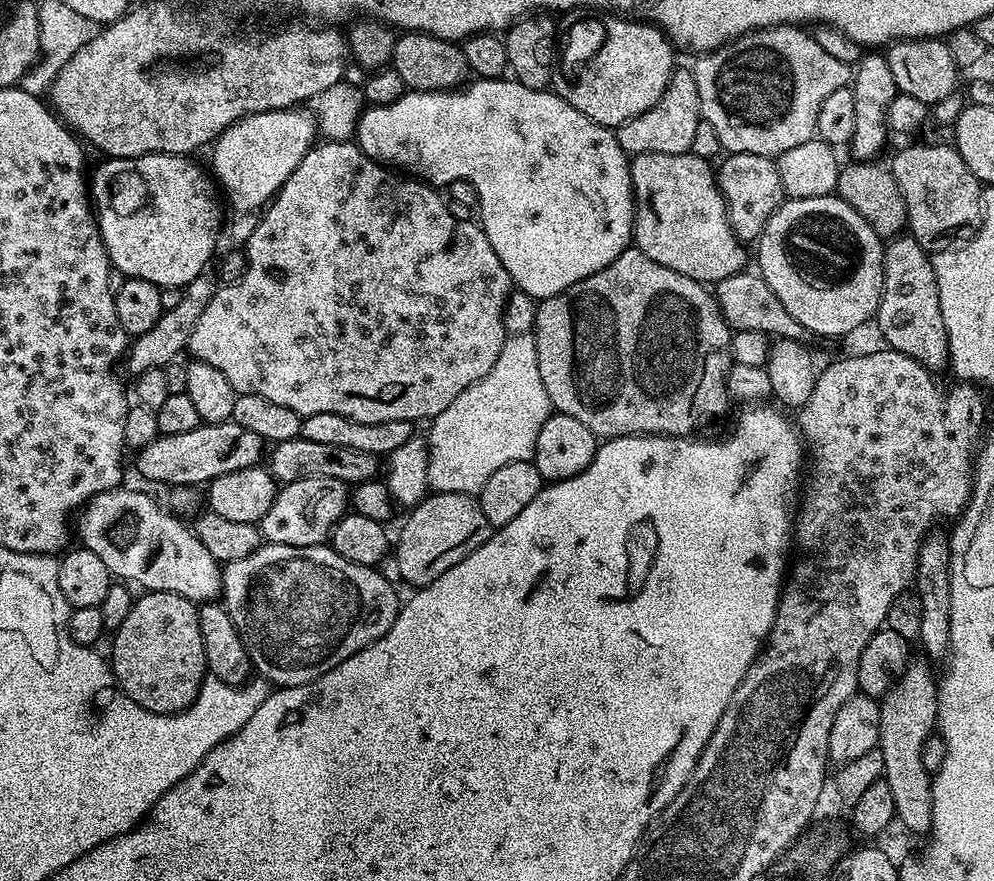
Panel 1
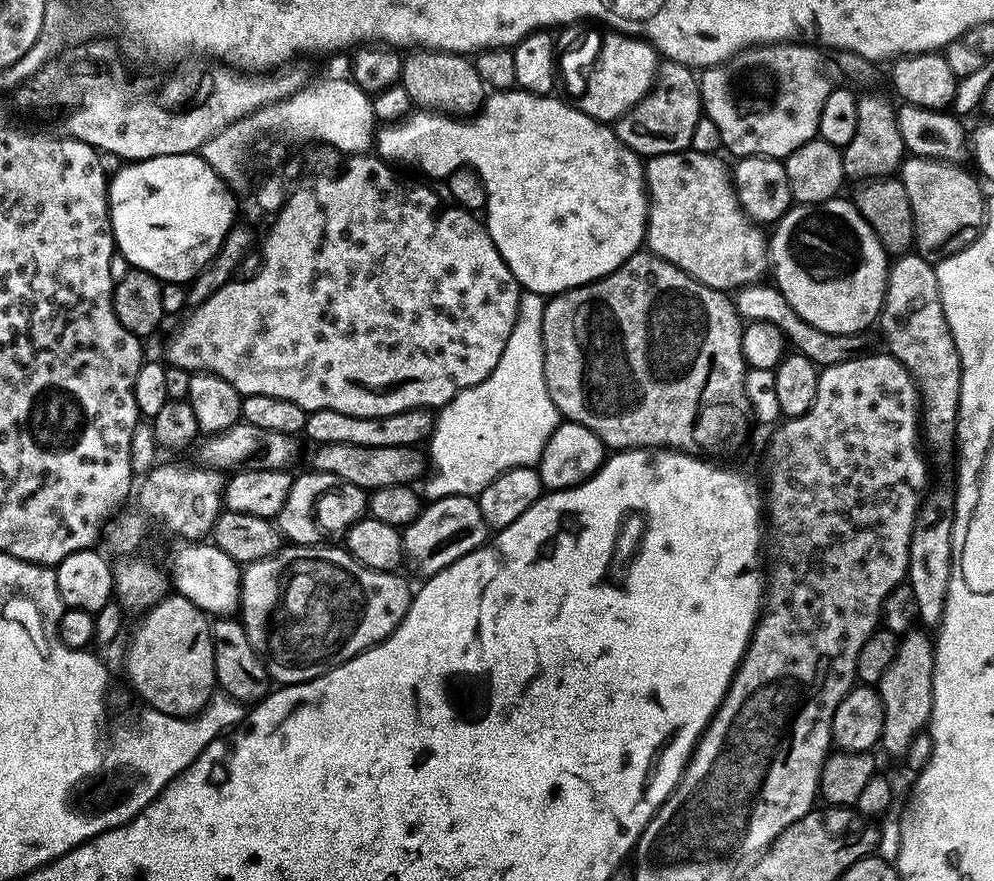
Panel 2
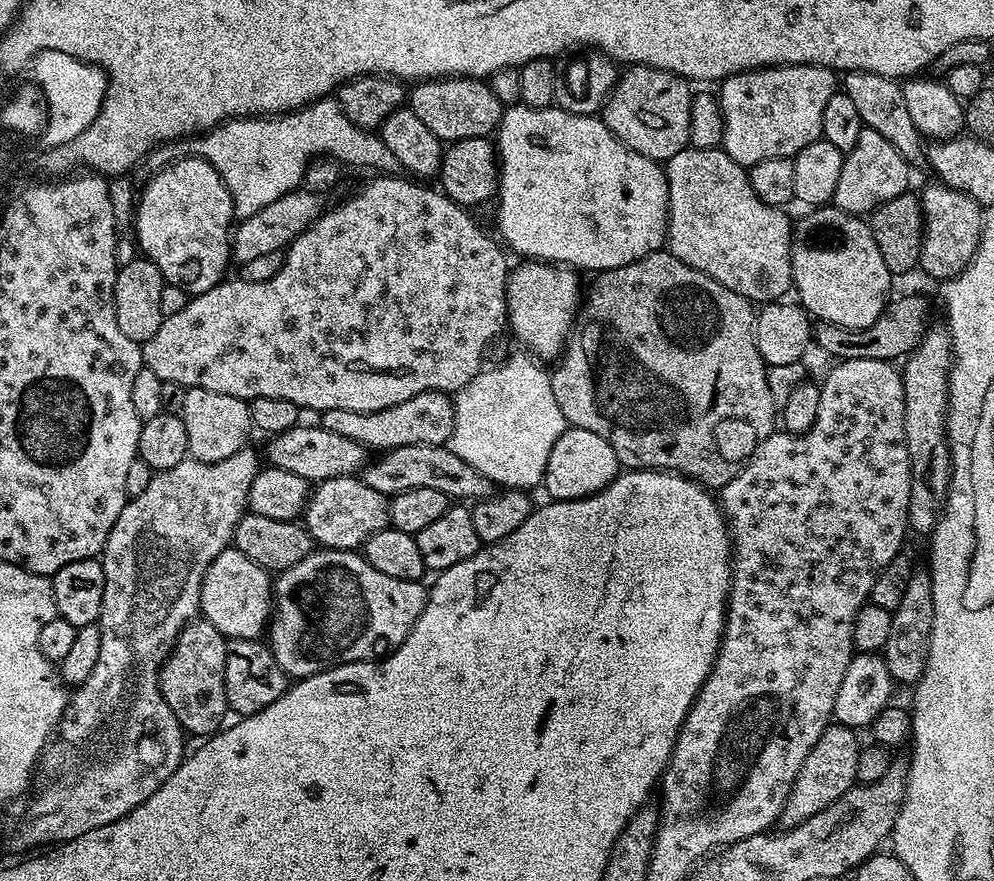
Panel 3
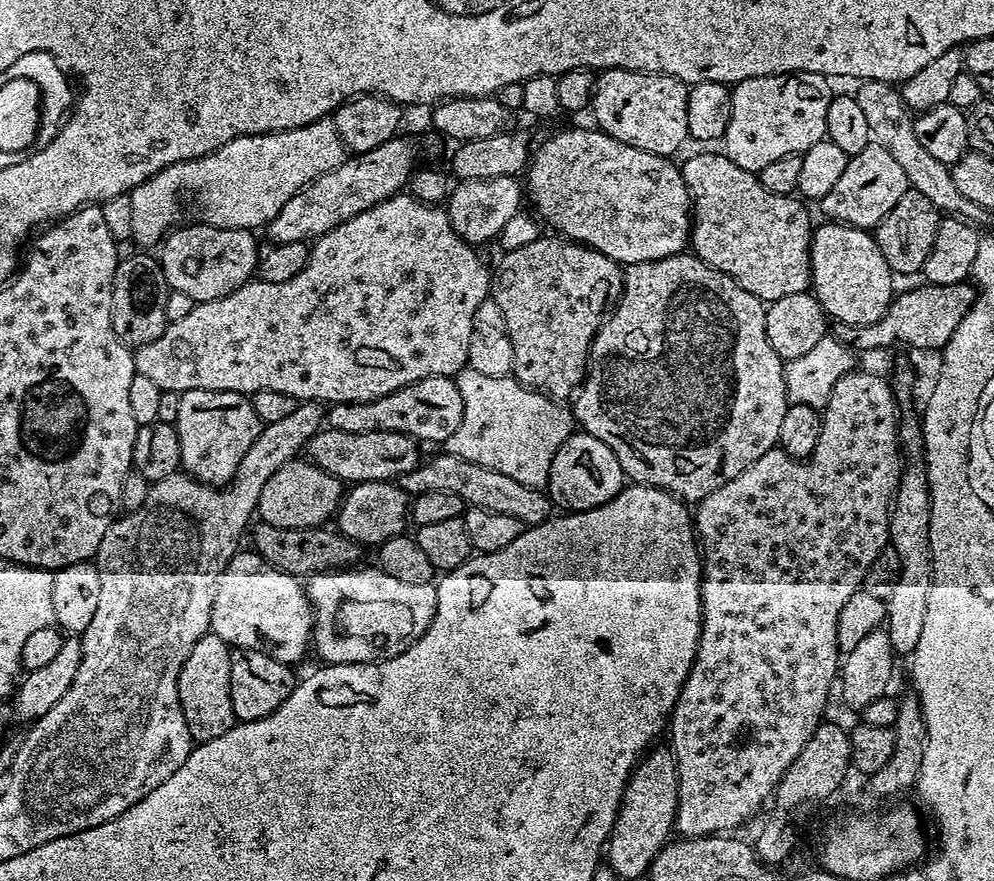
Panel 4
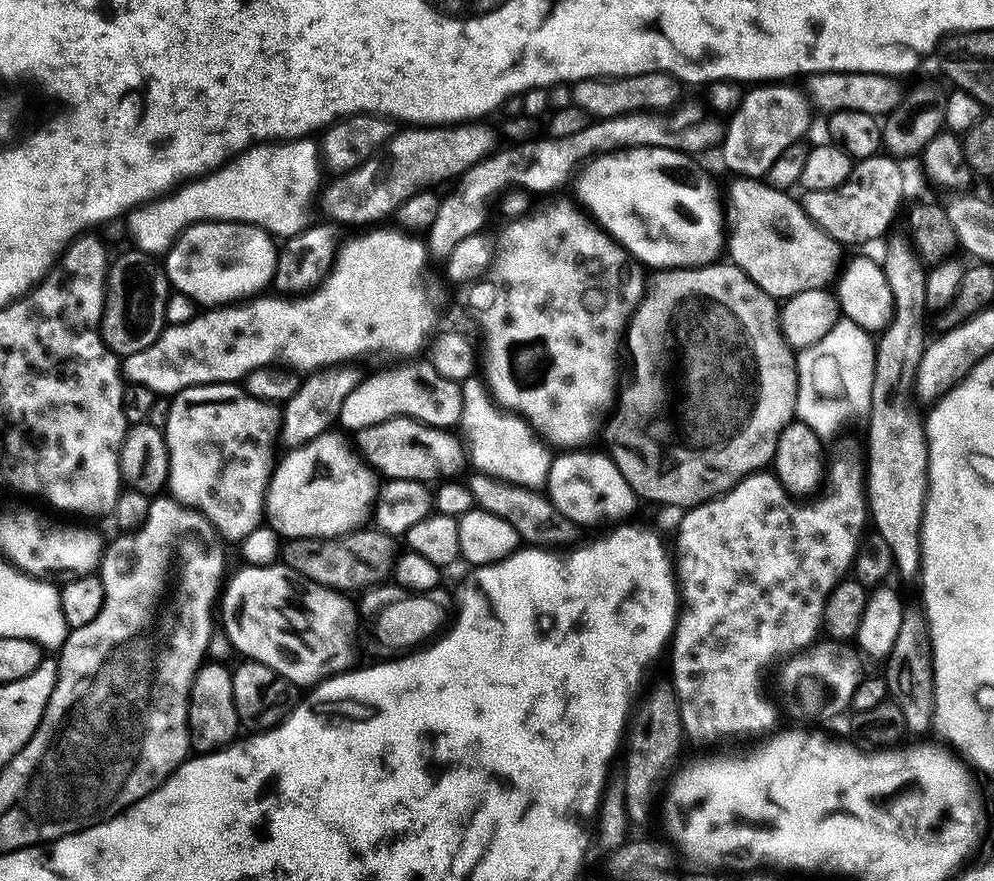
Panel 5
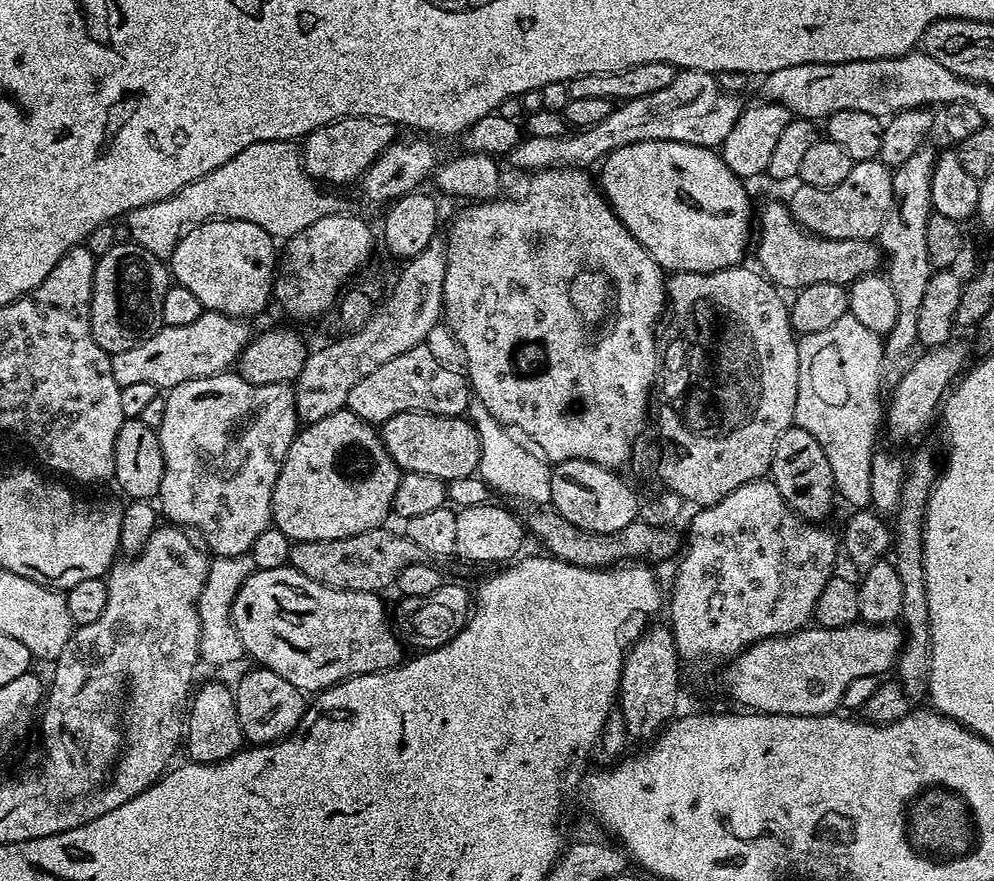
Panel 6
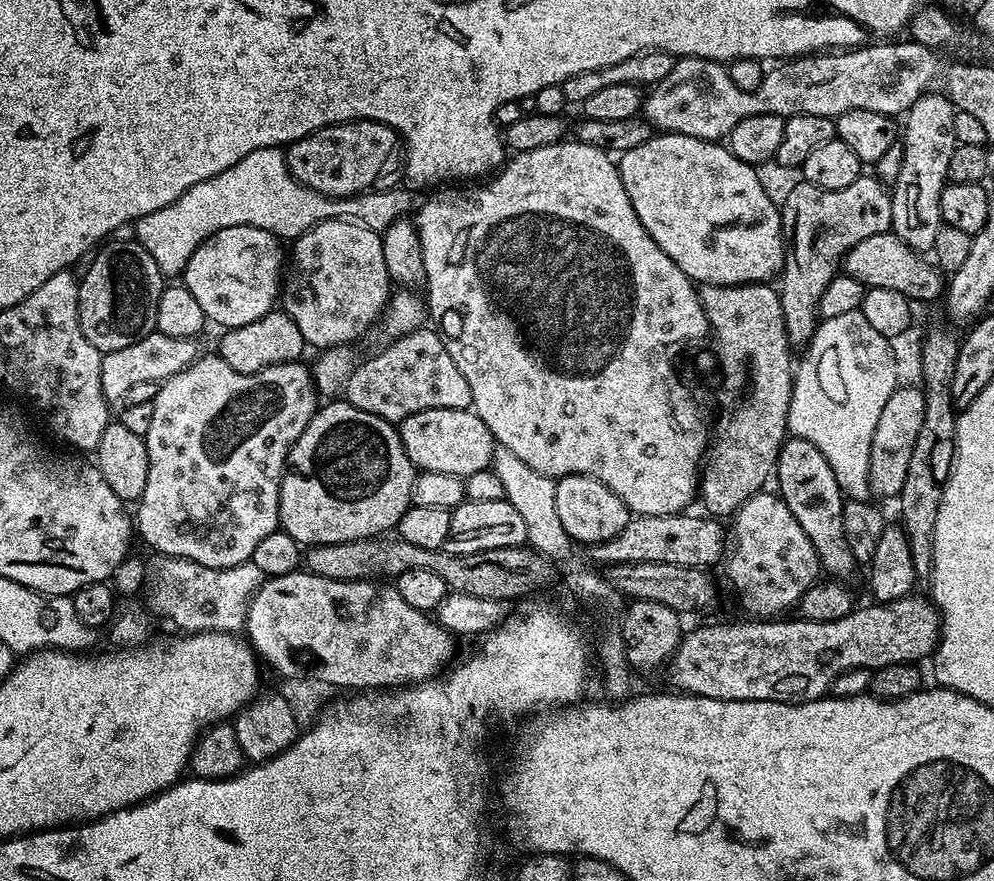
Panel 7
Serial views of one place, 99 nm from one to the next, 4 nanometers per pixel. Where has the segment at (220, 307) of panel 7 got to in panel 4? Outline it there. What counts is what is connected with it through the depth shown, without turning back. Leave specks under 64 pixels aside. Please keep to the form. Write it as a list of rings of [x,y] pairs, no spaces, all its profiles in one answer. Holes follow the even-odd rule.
[[[191,223],[169,232],[162,241],[161,252],[158,252],[171,291],[190,294],[194,302],[213,300],[230,294],[253,279],[262,252],[256,249],[256,240],[252,237],[255,235],[249,229],[215,228],[209,224]]]

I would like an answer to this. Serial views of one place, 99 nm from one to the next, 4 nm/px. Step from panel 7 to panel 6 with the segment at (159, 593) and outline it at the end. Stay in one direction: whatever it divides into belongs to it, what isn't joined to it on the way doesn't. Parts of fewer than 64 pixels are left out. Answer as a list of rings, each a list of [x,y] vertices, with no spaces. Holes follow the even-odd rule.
[[[251,553],[232,557],[219,556],[209,563],[207,580],[203,584],[196,605],[196,613],[199,616],[199,652],[203,663],[224,666],[245,657],[241,639],[238,638],[236,628],[232,624],[231,608],[238,590],[244,585],[245,578],[255,571],[257,566]]]

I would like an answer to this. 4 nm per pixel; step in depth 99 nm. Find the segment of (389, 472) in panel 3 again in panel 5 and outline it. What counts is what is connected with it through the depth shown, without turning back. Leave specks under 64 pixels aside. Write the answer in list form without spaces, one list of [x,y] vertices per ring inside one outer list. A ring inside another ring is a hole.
[[[473,471],[471,475],[472,477],[467,477],[466,483],[472,495],[473,505],[490,514],[498,514],[498,518],[506,518],[506,522],[510,522],[510,526],[518,530],[521,541],[549,550],[560,546],[556,544],[572,546],[577,543],[578,526],[573,520],[563,516],[543,491],[523,488],[517,484],[507,484],[504,480],[496,480],[485,472]]]

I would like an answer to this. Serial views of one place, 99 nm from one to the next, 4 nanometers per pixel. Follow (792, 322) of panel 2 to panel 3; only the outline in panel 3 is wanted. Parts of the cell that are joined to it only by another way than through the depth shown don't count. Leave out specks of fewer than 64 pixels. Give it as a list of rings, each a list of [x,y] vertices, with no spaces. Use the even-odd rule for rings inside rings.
[[[900,296],[896,301],[894,300],[885,307],[878,318],[874,318],[874,322],[870,322],[870,326],[866,326],[865,328],[847,328],[846,326],[838,326],[837,324],[817,323],[814,328],[815,347],[818,346],[826,355],[833,356],[833,361],[836,362],[842,360],[886,360],[896,362],[901,358],[907,357],[909,352],[916,349],[918,342],[922,339],[926,331],[926,323],[924,324],[924,304],[916,296]]]

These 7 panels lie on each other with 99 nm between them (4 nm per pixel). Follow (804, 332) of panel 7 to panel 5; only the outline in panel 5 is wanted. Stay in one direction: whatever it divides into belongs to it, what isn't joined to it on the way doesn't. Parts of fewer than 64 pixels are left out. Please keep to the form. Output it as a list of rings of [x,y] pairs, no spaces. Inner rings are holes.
[[[888,154],[855,161],[850,178],[842,182],[842,186],[834,190],[803,193],[802,203],[806,214],[826,234],[840,241],[841,245],[868,244],[878,239],[891,226],[904,200],[904,172],[900,164],[899,159]]]

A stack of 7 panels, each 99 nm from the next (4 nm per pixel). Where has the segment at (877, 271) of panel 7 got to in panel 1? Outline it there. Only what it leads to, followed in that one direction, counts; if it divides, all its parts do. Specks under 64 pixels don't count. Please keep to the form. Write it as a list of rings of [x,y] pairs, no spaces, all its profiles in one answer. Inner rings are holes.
[[[689,150],[682,154],[637,152],[630,163],[632,191],[636,197],[634,244],[642,254],[646,254],[646,258],[701,282],[715,282],[745,271],[747,264],[744,263],[748,260],[744,253],[745,245],[737,240],[736,231],[728,220],[724,196],[720,193],[716,172],[709,161],[698,158]]]

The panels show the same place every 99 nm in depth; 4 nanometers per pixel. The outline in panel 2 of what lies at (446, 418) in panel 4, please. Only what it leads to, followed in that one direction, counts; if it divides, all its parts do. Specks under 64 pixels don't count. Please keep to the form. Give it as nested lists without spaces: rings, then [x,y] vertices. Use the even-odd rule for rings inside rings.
[[[411,408],[398,414],[362,418],[350,414],[338,414],[338,410],[318,410],[307,413],[303,435],[314,440],[315,445],[353,444],[354,446],[420,446],[431,437],[434,416],[427,408]]]

